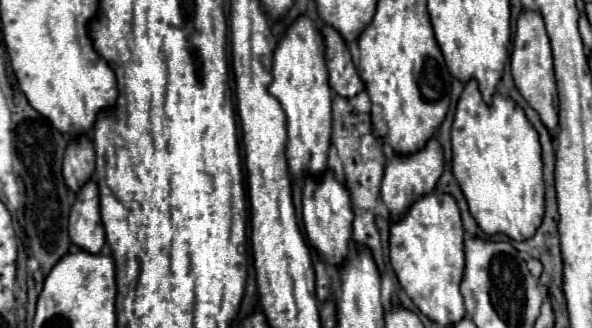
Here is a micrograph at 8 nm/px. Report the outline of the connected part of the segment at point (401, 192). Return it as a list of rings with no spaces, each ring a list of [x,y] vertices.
[[[429,139],[427,145],[415,155],[393,157],[385,167],[385,175],[383,175],[381,191],[379,191],[381,201],[389,209],[391,219],[399,221],[415,201],[419,201],[423,195],[429,195],[435,189],[441,173],[443,173],[443,151],[437,139]]]

